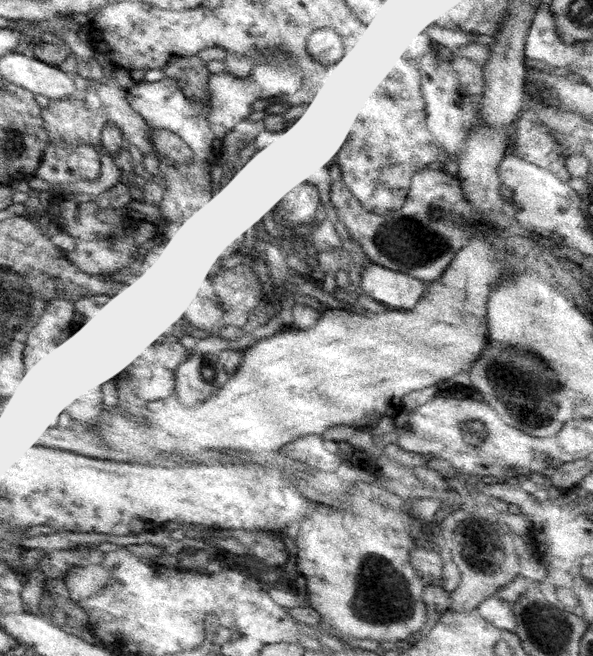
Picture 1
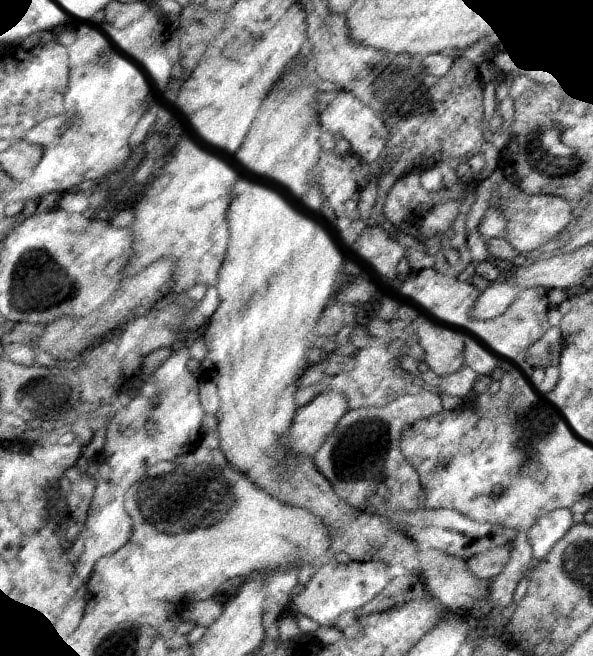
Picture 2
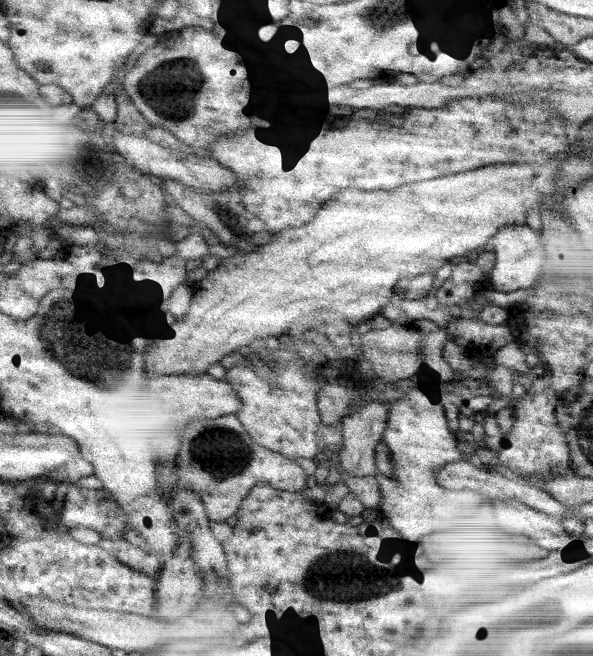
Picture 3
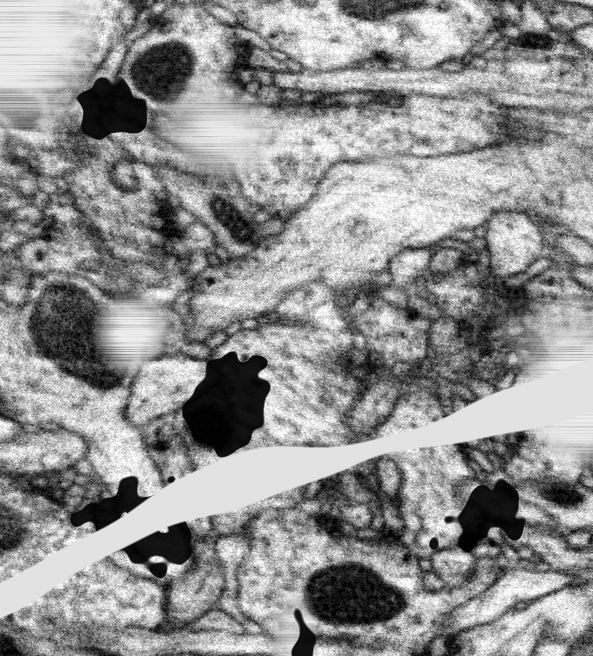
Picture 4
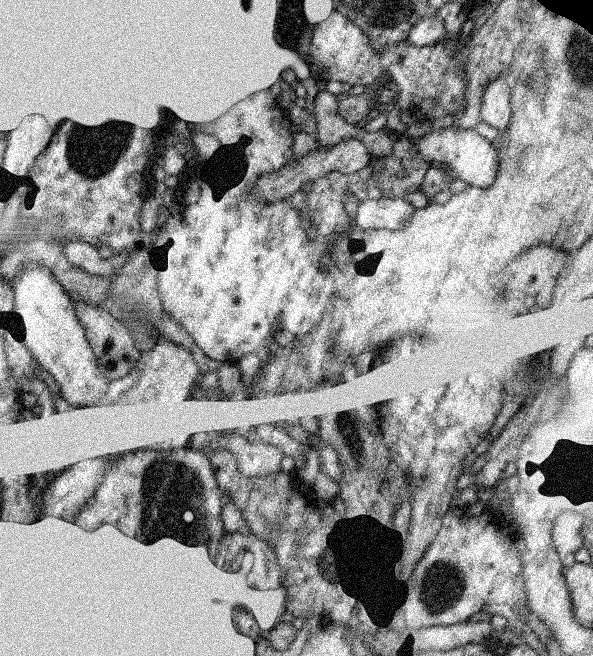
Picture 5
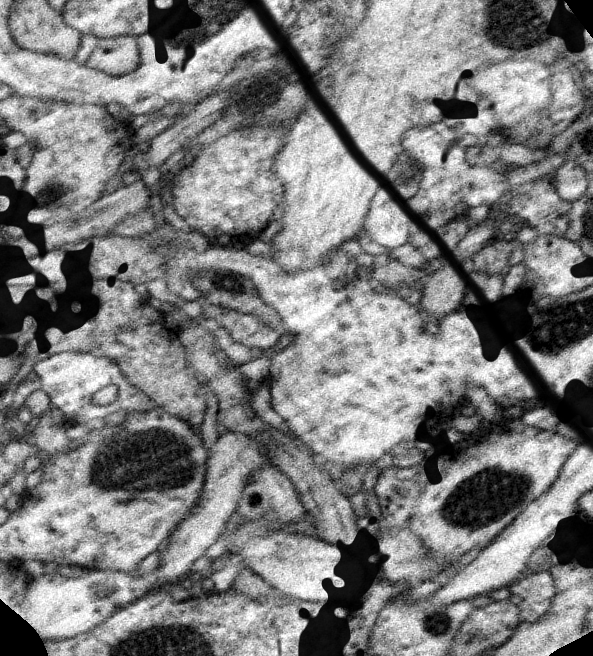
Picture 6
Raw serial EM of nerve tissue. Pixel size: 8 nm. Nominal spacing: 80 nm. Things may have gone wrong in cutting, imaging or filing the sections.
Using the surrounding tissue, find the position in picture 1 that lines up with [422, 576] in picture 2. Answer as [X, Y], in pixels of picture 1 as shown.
[501, 132]

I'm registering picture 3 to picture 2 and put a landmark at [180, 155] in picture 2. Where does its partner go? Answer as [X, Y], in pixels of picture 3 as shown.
[348, 131]

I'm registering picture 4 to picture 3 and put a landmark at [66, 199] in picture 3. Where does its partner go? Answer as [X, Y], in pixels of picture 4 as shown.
[59, 180]

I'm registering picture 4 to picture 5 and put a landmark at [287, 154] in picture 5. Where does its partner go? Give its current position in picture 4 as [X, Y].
[419, 398]

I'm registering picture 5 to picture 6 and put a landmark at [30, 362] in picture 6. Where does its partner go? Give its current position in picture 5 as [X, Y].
[279, 628]

